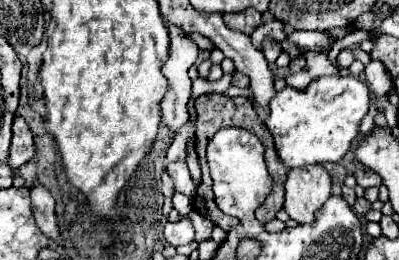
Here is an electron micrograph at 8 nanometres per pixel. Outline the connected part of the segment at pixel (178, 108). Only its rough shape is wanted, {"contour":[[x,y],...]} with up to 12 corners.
{"contour":[[167,22],[171,48],[161,70],[169,90],[163,124],[177,132],[189,118],[187,102],[199,48]]}

